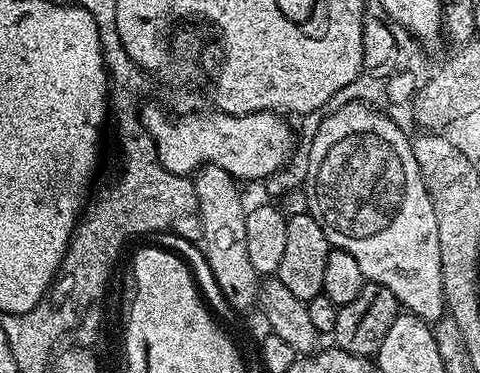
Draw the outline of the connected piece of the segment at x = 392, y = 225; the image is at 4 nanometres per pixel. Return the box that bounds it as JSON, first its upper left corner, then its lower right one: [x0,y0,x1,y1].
[303,100,446,324]

